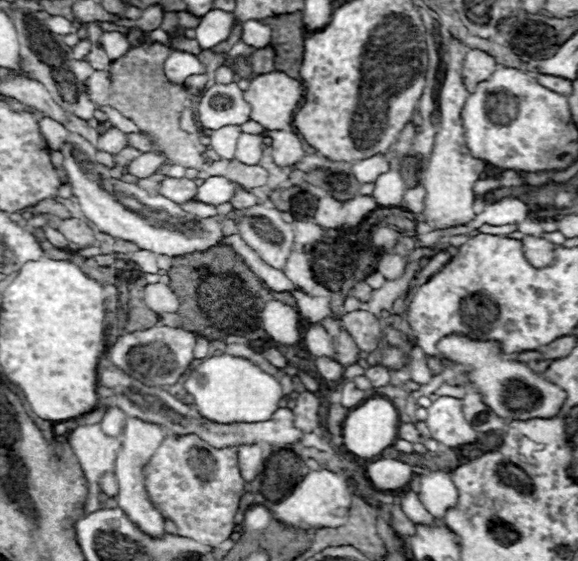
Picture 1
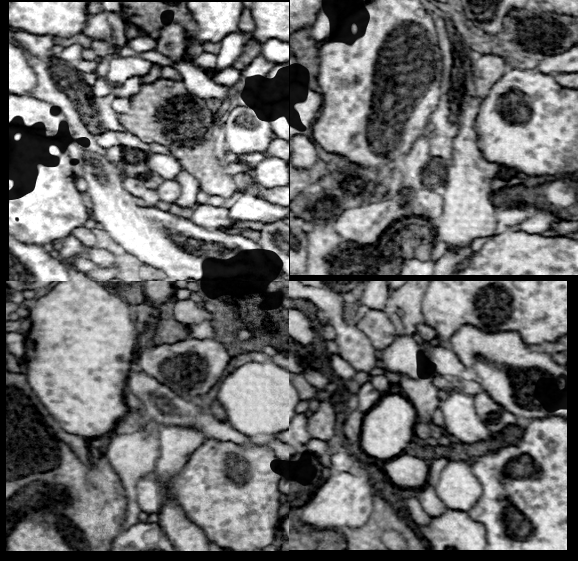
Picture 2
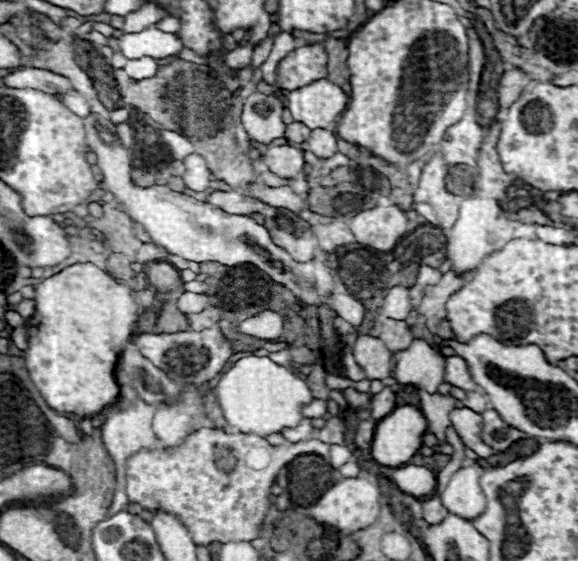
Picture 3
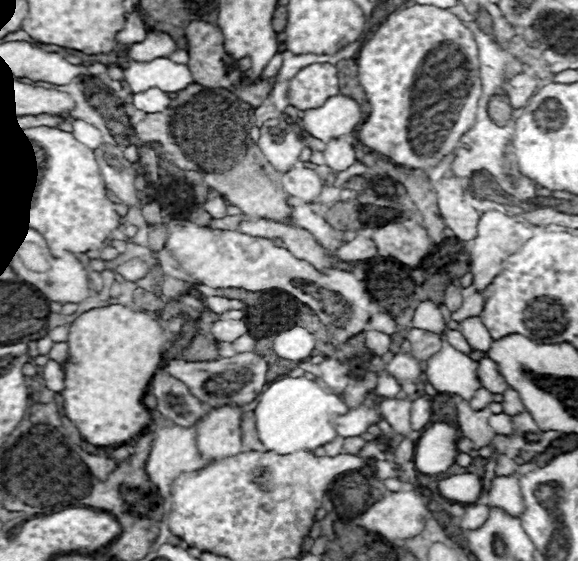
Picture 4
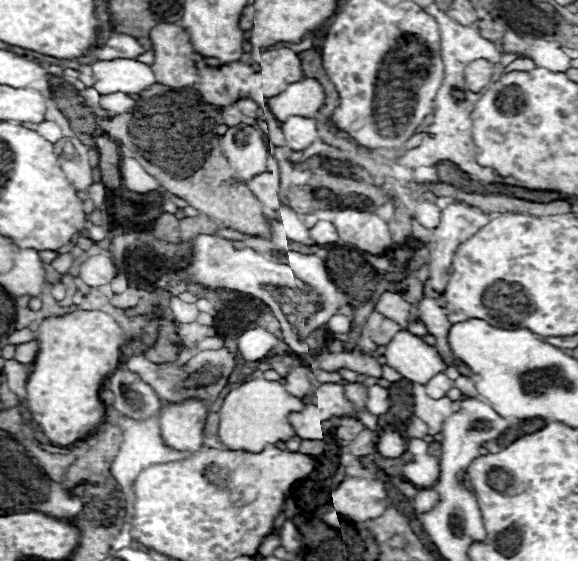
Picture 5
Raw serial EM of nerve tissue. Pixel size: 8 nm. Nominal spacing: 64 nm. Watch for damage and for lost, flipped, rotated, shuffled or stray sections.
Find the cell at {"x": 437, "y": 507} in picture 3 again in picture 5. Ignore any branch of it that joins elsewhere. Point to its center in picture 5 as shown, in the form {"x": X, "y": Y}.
{"x": 426, "y": 499}

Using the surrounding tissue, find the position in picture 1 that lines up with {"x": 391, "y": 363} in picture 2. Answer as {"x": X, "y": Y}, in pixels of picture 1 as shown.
{"x": 375, "y": 363}

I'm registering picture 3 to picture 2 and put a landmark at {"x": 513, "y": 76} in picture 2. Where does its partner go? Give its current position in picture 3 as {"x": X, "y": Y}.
{"x": 539, "y": 88}

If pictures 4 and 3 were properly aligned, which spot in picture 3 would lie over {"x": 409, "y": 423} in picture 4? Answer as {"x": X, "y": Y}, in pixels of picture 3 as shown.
{"x": 371, "y": 411}

